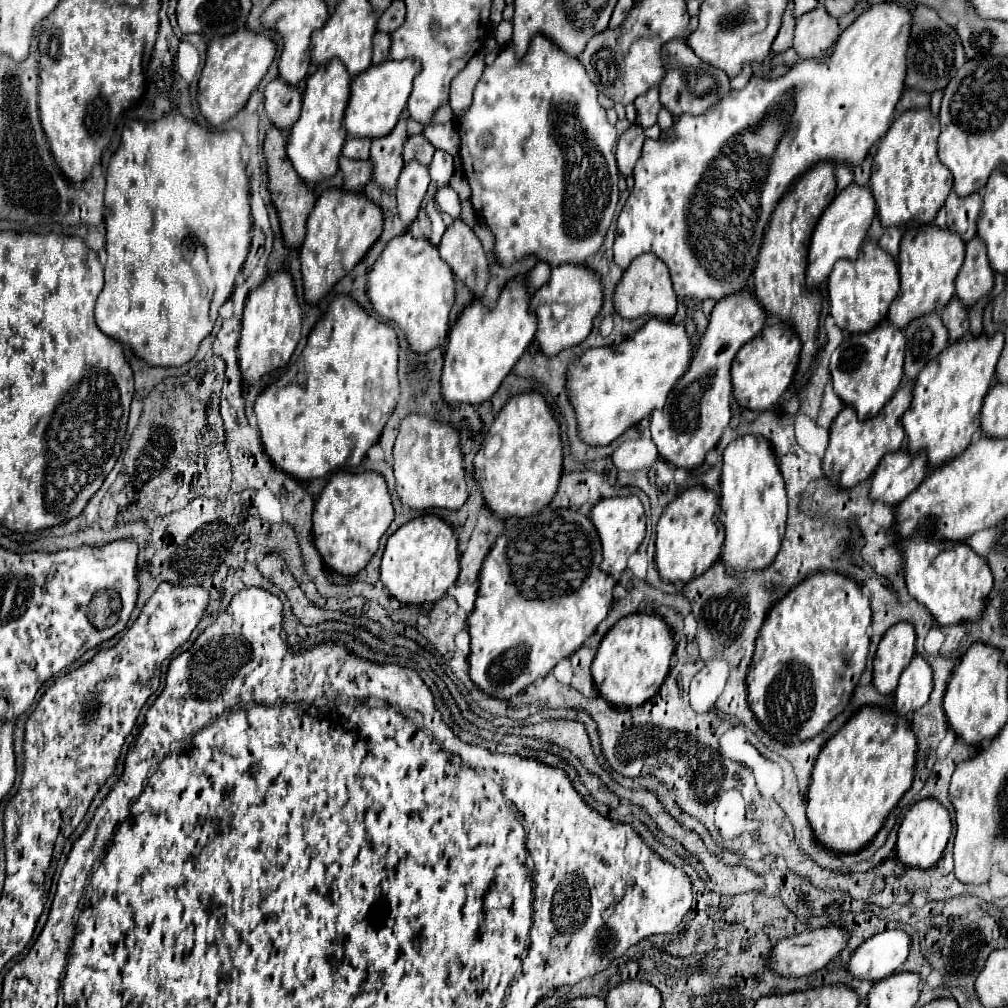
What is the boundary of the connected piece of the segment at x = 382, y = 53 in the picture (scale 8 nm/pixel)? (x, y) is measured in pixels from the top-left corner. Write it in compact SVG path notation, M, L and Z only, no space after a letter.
M375 33L373 37L373 63L383 63L389 59L389 49L391 49L391 37L387 33Z

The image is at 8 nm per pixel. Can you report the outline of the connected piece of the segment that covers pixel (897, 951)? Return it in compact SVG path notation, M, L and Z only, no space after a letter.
M893 929L867 939L849 959L849 973L859 979L877 981L893 975L907 961L911 939L905 931Z

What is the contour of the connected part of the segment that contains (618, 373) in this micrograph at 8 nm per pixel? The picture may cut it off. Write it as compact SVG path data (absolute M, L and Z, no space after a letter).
M649 319L635 335L627 337L621 345L611 345L611 347L597 347L597 349L589 349L587 353L583 353L575 365L569 369L569 397L573 399L573 407L577 407L577 423L581 427L581 437L587 441L587 443L593 443L593 445L605 445L605 443L611 443L615 441L619 435L623 435L629 427L637 425L643 417L649 417L655 409L661 409L663 403L665 403L665 397L669 395L669 391L673 389L673 385L687 373L689 369L689 363L693 359L693 353L695 353L695 347L691 343L691 337L687 335L687 327L685 323L673 323L673 321L661 321L661 319Z

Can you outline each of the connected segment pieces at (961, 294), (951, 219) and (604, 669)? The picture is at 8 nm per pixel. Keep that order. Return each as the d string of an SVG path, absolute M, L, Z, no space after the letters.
M975 235L967 243L965 263L961 267L961 275L957 275L957 299L971 307L975 301L985 297L993 289L993 269L987 261L985 243Z
M949 193L945 201L947 209L947 227L957 231L963 241L969 241L977 233L977 217L981 213L981 195L971 193L967 197L959 197L957 193Z
M633 613L615 623L603 637L599 651L593 659L591 673L601 697L611 705L637 707L657 695L663 679L669 673L671 657L675 651L673 631L667 621L657 613Z

